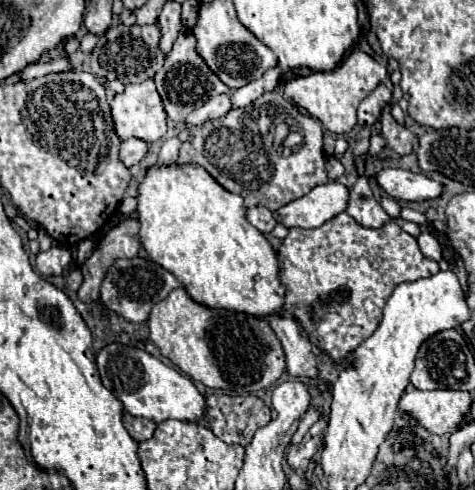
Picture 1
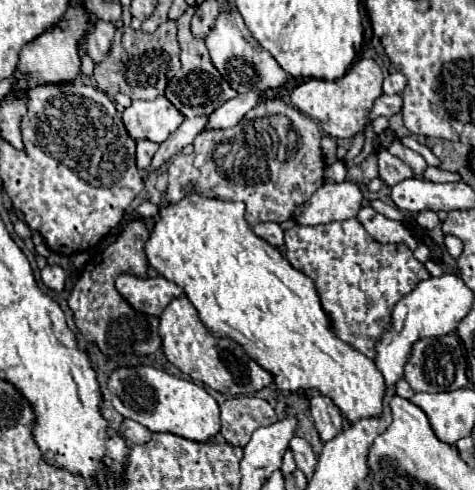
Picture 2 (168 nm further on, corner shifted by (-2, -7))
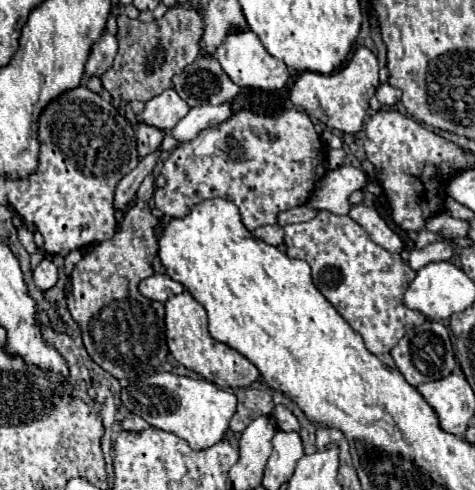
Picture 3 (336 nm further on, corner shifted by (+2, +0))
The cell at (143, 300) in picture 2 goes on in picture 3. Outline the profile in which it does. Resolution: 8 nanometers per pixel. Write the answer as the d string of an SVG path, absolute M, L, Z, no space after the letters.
M154 274L138 284L138 290L142 296L156 300L156 302L166 302L172 294L180 294L184 290L182 284L174 282L168 274Z

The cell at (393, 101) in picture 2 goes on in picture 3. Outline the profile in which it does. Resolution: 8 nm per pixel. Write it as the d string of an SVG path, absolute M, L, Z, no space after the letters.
M382 84L376 90L376 98L382 106L394 106L398 102L398 90L392 88L390 84Z

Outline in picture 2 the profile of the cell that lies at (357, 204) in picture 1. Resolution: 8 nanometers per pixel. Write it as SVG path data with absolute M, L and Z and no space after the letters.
M370 205L362 207L358 217L356 217L362 227L368 231L368 235L378 241L378 243L396 243L396 245L406 245L408 249L416 249L416 239L412 233L398 221L390 221L384 215L376 213Z

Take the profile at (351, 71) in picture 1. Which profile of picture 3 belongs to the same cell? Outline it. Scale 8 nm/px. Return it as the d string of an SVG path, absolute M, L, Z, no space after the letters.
M360 46L348 60L348 64L332 74L302 72L290 90L290 102L308 112L310 116L314 116L316 120L324 122L332 130L340 130L344 134L346 132L356 134L362 130L368 102L378 88L378 72L380 66L376 56L368 48Z

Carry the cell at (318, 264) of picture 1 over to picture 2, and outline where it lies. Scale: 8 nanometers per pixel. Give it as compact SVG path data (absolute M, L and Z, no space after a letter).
M346 219L346 221L332 221L324 225L314 225L314 227L304 227L304 225L294 225L292 229L286 231L286 259L290 261L292 267L298 271L306 273L308 277L316 279L316 289L322 301L324 311L332 317L336 335L362 351L366 357L374 359L376 357L376 343L382 337L384 329L392 321L392 307L406 295L410 293L420 281L428 279L430 273L426 267L414 259L412 251L404 245L382 245L374 241L366 229L360 225L358 219Z

